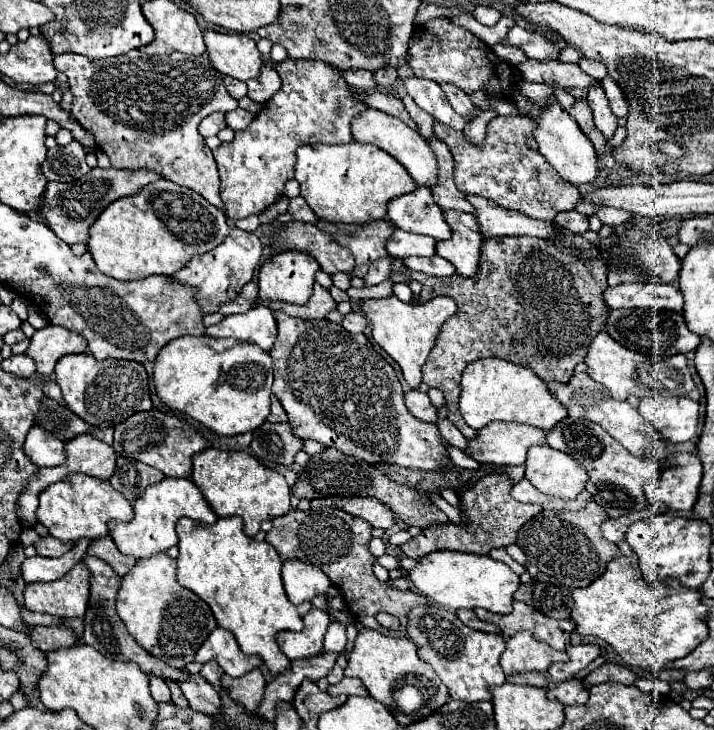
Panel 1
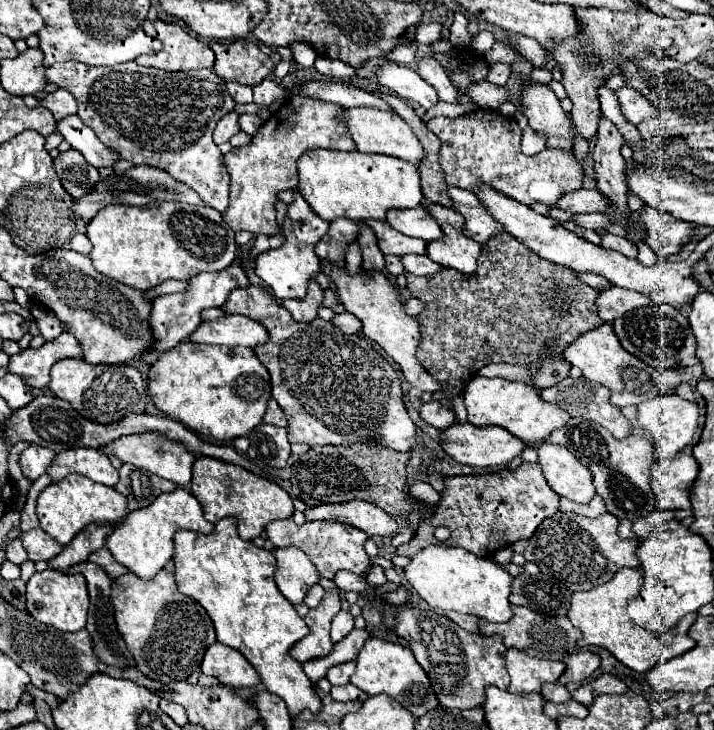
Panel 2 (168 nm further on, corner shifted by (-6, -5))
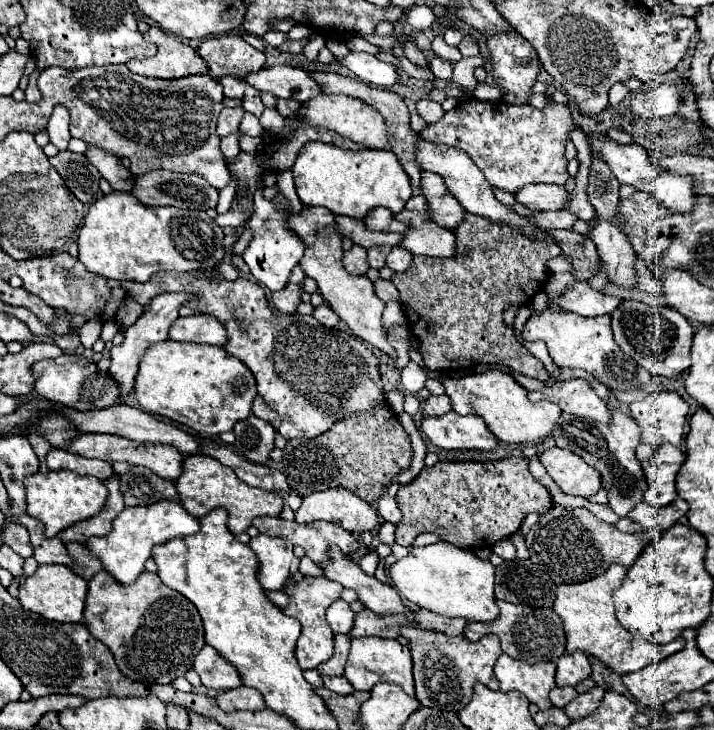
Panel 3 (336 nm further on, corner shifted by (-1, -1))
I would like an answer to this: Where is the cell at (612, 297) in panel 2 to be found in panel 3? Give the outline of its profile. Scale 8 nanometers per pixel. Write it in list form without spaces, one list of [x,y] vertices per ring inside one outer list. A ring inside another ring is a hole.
[[[579,282],[575,286],[567,286],[557,302],[563,310],[579,316],[601,316],[611,314],[621,304],[621,298],[607,296],[599,290],[593,290],[587,282]]]

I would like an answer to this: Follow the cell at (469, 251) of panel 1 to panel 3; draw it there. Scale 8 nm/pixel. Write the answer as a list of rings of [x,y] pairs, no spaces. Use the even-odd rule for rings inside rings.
[[[415,194],[405,208],[395,214],[395,218],[411,224],[411,232],[403,238],[403,248],[413,252],[415,256],[439,256],[439,258],[455,258],[457,256],[457,238],[451,230],[443,230],[443,226],[435,224],[427,212],[427,198]]]

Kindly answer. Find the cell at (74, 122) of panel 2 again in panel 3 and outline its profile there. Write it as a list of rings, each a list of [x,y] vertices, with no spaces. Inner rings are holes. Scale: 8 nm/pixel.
[[[87,144],[85,156],[97,170],[101,170],[101,176],[113,186],[113,190],[131,190],[131,172],[121,164],[115,154],[101,150],[99,146]]]

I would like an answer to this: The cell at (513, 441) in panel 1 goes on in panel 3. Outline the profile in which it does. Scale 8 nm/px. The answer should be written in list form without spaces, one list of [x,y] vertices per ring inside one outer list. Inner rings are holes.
[[[449,412],[437,418],[423,418],[421,430],[443,450],[493,450],[497,438],[479,416],[459,416]]]

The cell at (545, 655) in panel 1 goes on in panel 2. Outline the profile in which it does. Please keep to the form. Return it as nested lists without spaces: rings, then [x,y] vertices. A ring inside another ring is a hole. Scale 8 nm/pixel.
[[[510,648],[504,656],[506,670],[510,674],[508,692],[540,692],[542,684],[556,682],[564,672],[564,662],[550,662],[526,656],[520,650]]]

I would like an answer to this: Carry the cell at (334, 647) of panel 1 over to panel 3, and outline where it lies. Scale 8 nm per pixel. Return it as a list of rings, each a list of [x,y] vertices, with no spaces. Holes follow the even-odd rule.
[[[337,600],[327,608],[327,622],[329,622],[333,634],[347,634],[353,626],[353,618],[355,618],[355,614],[351,612],[349,604],[343,600]]]

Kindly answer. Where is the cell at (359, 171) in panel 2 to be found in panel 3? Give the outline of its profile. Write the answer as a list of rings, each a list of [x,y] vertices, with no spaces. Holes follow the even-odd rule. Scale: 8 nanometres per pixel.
[[[309,142],[299,152],[293,168],[297,194],[305,206],[323,206],[333,214],[363,218],[369,210],[383,206],[401,212],[413,196],[407,172],[401,168],[397,156],[389,150],[359,150],[351,152],[333,144]]]

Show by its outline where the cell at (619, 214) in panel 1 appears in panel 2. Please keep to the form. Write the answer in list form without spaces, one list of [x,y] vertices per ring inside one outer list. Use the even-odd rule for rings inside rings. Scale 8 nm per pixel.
[[[576,214],[572,216],[572,222],[580,228],[590,228],[590,230],[600,230],[612,224],[612,220],[606,214]]]

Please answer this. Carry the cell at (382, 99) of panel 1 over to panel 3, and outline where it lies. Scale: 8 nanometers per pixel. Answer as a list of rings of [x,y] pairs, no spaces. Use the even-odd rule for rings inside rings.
[[[293,66],[263,68],[255,74],[247,74],[245,82],[255,86],[257,90],[275,94],[277,98],[293,98],[301,104],[323,94],[323,86],[307,70]]]

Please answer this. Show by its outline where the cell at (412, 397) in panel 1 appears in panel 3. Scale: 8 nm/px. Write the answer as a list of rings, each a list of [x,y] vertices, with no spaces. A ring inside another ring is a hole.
[[[443,394],[443,396],[429,396],[425,402],[423,402],[423,416],[443,416],[451,410],[451,402],[449,398]]]

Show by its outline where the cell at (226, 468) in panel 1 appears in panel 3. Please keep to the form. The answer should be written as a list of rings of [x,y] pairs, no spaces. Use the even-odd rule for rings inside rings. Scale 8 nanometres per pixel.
[[[189,454],[183,460],[183,474],[179,476],[177,490],[179,500],[183,508],[195,516],[203,518],[203,514],[209,514],[215,508],[225,508],[229,512],[227,526],[233,534],[241,534],[251,526],[251,520],[257,516],[279,516],[283,510],[283,498],[277,492],[259,490],[253,486],[247,486],[243,480],[237,478],[237,474],[231,468],[225,468],[219,460],[205,456],[205,454]]]

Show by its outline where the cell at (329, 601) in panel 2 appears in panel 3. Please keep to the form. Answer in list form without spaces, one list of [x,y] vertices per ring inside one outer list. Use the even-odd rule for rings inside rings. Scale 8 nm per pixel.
[[[305,576],[301,582],[297,582],[297,586],[285,586],[285,592],[291,598],[291,604],[283,610],[287,616],[297,618],[303,626],[301,636],[297,640],[297,648],[295,648],[295,656],[299,660],[299,666],[303,670],[307,668],[317,668],[321,662],[329,660],[333,654],[333,632],[325,620],[325,610],[341,598],[341,590],[343,586],[339,582],[333,582],[329,578],[315,578],[315,576]]]

